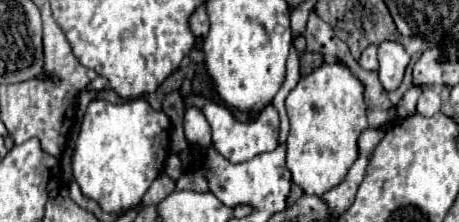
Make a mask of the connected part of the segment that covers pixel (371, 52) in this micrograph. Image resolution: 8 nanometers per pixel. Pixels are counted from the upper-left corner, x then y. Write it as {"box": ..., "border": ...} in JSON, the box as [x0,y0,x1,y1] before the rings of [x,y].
{"box":[360,46,378,70],"border":[[[368,46],[362,56],[360,56],[360,66],[364,70],[378,70],[378,60],[376,60],[376,46]]]}

